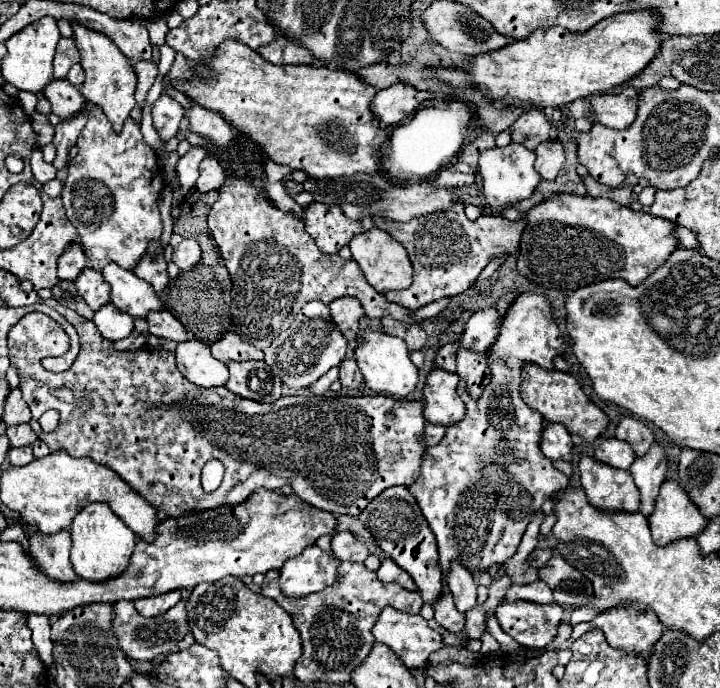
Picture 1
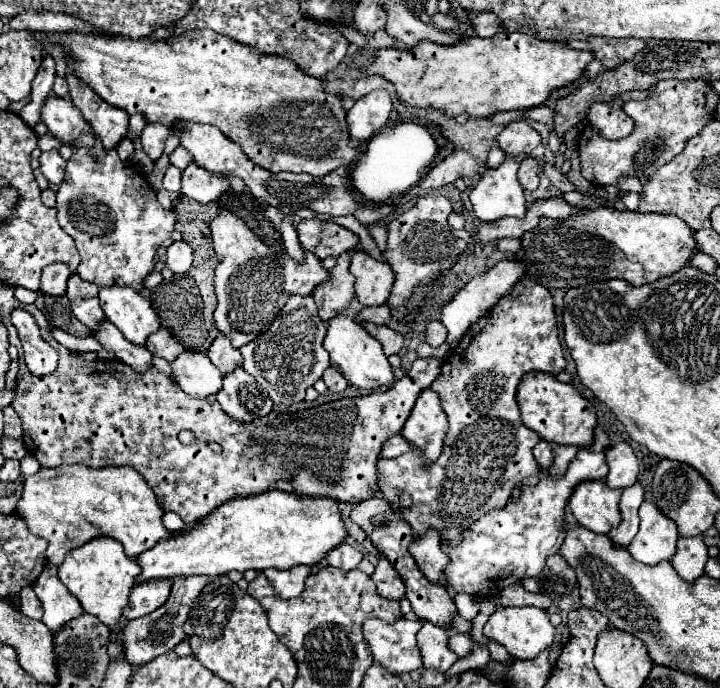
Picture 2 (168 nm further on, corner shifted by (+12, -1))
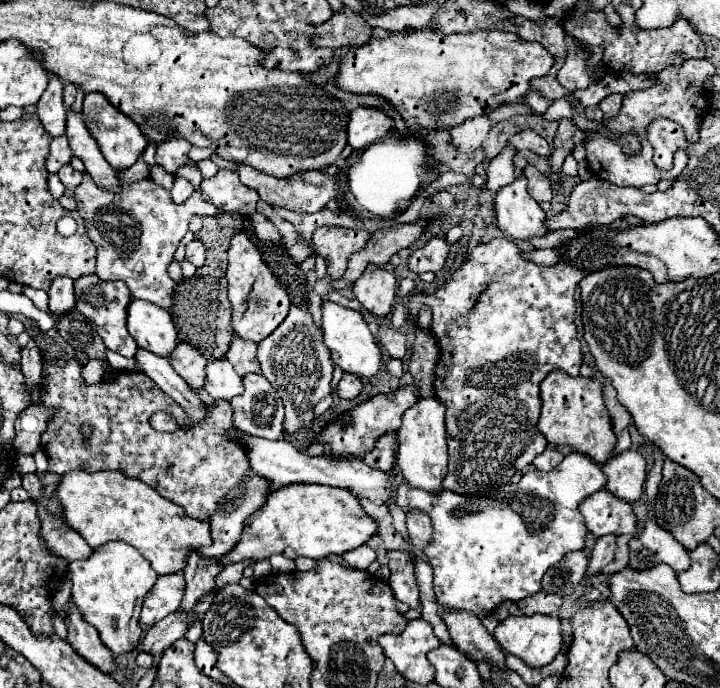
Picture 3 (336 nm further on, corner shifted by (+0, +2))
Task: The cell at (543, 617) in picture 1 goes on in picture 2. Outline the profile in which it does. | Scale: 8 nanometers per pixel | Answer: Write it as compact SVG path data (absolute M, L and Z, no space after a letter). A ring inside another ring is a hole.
M524 606L524 608L498 608L488 622L484 624L484 636L500 642L508 654L512 658L518 660L528 660L538 656L540 650L548 648L554 642L556 636L556 628L550 624L548 620L548 612L542 608L532 608L532 606Z

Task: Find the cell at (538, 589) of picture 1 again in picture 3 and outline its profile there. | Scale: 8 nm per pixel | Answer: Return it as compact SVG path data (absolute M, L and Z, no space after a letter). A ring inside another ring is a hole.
M536 593L524 601L520 601L520 611L522 613L542 613L542 615L552 615L558 611L562 605L562 597L554 593Z

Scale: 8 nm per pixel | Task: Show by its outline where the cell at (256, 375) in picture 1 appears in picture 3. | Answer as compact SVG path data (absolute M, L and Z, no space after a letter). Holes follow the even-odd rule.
M250 373L244 377L244 393L230 401L232 423L256 437L280 439L284 407L280 405L278 393L266 381L266 377Z

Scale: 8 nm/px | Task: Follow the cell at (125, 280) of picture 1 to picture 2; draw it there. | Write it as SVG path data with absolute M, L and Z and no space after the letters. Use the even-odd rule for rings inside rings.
M102 286L100 306L110 322L132 342L144 344L148 334L160 328L160 320L150 300L130 286Z

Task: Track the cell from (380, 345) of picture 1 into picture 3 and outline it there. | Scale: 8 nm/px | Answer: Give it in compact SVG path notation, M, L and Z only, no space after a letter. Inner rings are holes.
M322 301L322 331L324 345L330 349L334 365L338 365L342 371L356 373L360 377L372 377L380 371L382 367L380 347L374 343L374 337L358 311L336 305L332 301Z

